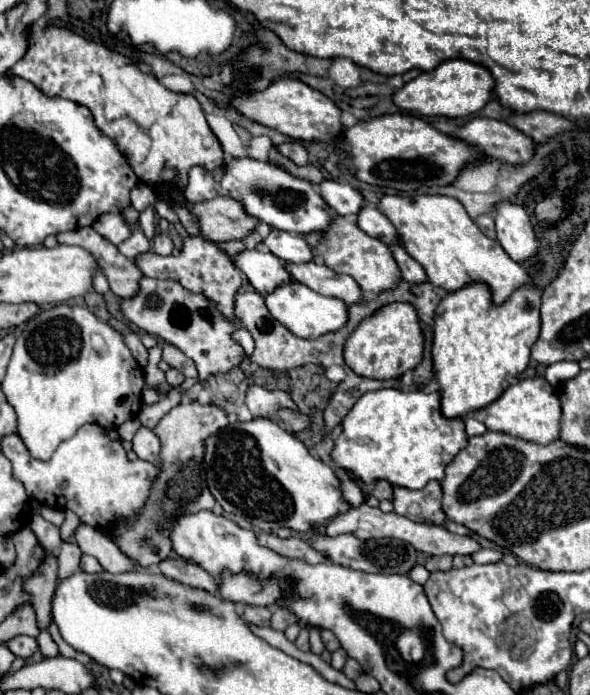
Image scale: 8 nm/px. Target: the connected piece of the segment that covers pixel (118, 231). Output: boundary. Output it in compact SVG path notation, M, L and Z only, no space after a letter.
M102 214L94 224L92 228L96 232L100 232L100 236L104 236L106 240L110 240L112 244L120 244L124 242L126 238L130 238L132 230L128 226L128 222L124 220L124 216L120 214Z

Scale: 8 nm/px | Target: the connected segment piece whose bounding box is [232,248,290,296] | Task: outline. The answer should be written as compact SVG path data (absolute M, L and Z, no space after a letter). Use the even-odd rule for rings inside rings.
M262 248L242 250L232 260L234 260L234 266L246 274L250 284L262 296L270 294L280 284L290 282L290 274L284 270L284 262L268 250L262 250Z

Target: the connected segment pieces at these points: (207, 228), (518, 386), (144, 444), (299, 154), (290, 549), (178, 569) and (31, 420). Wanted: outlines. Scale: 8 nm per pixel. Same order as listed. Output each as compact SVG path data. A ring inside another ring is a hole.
M224 196L214 198L210 202L192 204L190 214L200 228L200 236L212 242L244 238L258 224L256 218L244 212L238 200Z
M534 376L534 378L518 378L514 380L498 400L492 404L468 412L466 416L472 416L480 420L488 430L496 432L506 432L512 436L518 436L522 440L532 440L538 444L548 444L558 438L558 422L560 422L560 400L559 391L554 388L544 376Z
M142 426L136 432L132 444L134 444L132 448L134 448L138 458L152 462L152 464L160 464L160 438L150 428Z
M284 142L278 146L278 150L290 158L292 162L296 162L298 166L304 166L308 162L308 154L306 154L306 148L300 144L300 142Z
M260 532L258 534L258 544L264 544L266 548L272 548L274 552L278 552L280 556L288 556L288 558L298 558L298 560L304 560L306 564L318 564L318 562L326 562L326 558L312 550L308 542L300 540L300 538L288 538L288 540L282 540L274 534L266 534L266 532Z
M168 558L158 564L158 570L164 572L164 576L172 576L172 580L180 580L180 584L188 584L192 588L204 588L206 592L212 594L218 590L216 578L194 562L182 558Z
M64 304L42 310L34 320L28 320L22 326L8 372L2 380L2 390L18 416L18 434L22 436L28 452L38 460L50 460L60 442L72 438L84 424L98 422L110 428L136 418L142 408L142 386L144 370L132 358L122 334L98 320L88 308Z

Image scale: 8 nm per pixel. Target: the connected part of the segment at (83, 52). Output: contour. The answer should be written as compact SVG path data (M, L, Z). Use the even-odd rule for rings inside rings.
M48 26L44 30L32 30L32 32L34 32L34 44L28 48L26 56L10 68L10 74L30 80L46 96L60 96L88 106L94 114L96 126L116 142L118 150L126 156L134 174L142 182L148 182L150 186L164 186L170 182L186 186L186 174L194 164L202 164L206 168L218 168L222 164L224 160L222 146L218 138L212 134L204 118L204 112L194 96L170 92L156 78L140 72L128 58L110 52L100 44L88 42L70 30Z

